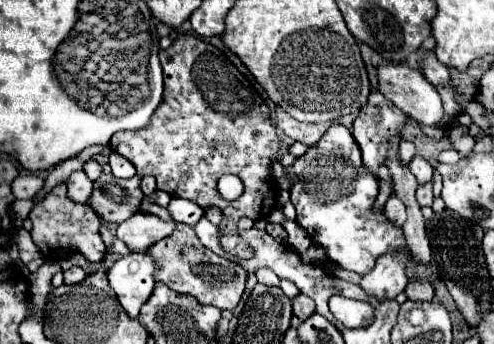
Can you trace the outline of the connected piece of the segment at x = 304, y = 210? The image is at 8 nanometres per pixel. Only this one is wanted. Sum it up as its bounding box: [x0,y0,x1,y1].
[285,125,437,285]

